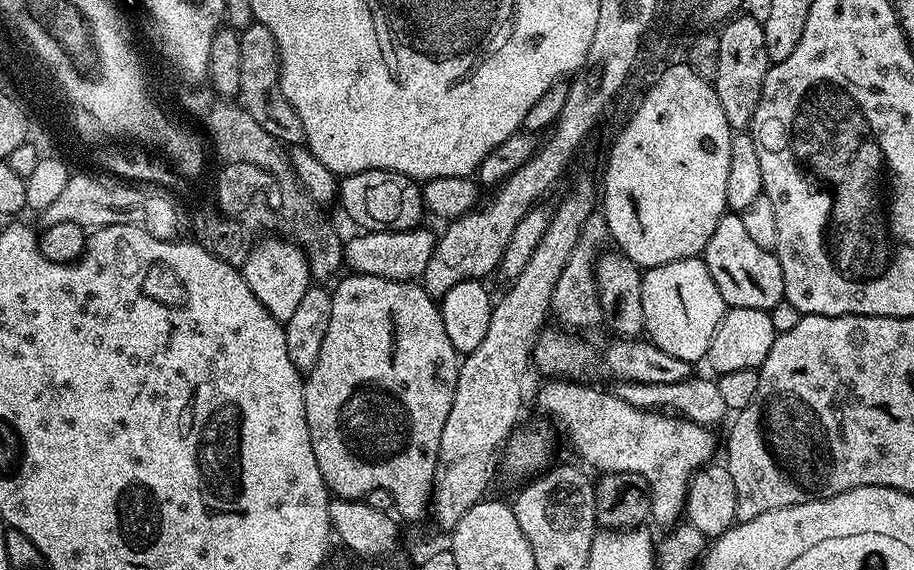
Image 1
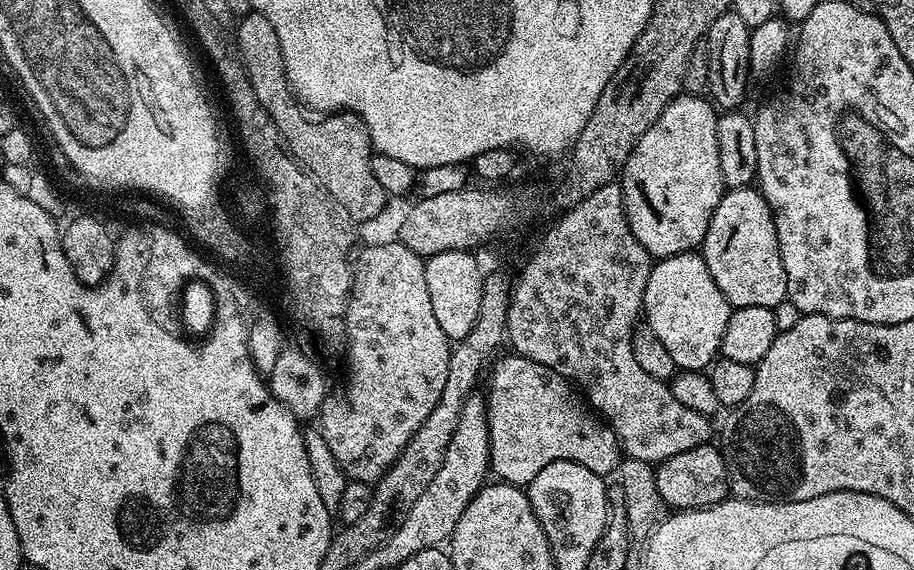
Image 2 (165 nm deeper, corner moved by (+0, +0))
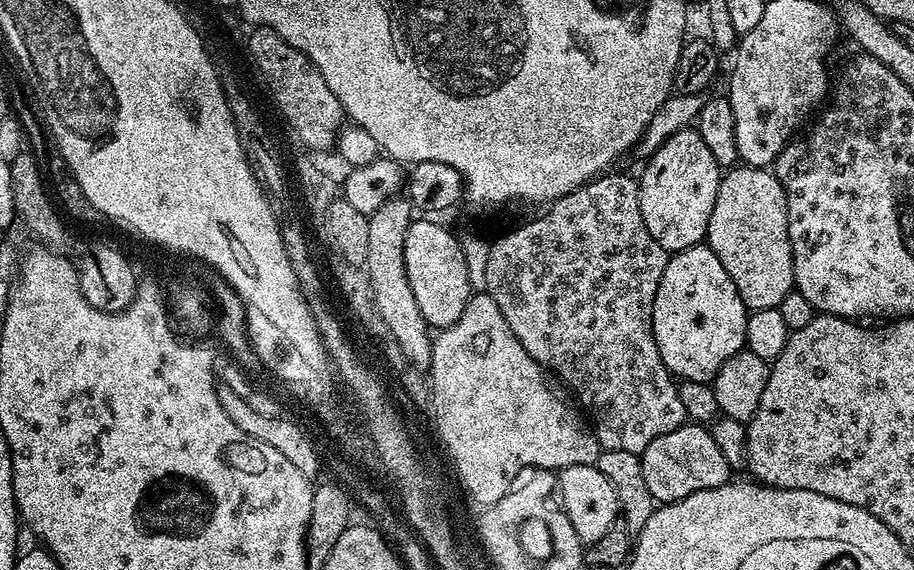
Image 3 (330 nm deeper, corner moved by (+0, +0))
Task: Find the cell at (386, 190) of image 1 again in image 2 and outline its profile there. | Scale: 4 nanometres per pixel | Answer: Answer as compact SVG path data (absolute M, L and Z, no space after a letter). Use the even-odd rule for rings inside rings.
M249 12L239 17L240 24L234 31L234 43L240 51L242 62L248 71L254 94L274 122L289 152L300 161L312 177L344 207L344 213L353 221L372 220L384 208L386 194L378 178L374 178L372 158L374 149L368 137L368 127L362 118L347 110L325 115L312 121L309 113L298 103L292 87L288 85L288 75L284 69L282 46L274 26L262 18L262 14Z

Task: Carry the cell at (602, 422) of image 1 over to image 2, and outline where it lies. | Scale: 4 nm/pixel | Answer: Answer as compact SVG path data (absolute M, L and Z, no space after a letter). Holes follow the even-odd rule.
M509 354L496 365L491 365L486 376L488 392L488 455L490 468L497 472L499 479L506 484L526 486L550 462L569 460L578 462L578 466L586 466L586 470L594 470L594 474L605 478L611 477L622 459L622 449L614 430L585 401L581 393L565 376L550 370L550 366L542 366L525 356Z

